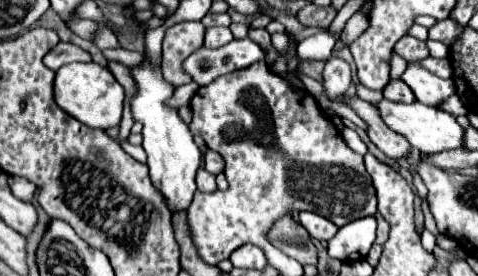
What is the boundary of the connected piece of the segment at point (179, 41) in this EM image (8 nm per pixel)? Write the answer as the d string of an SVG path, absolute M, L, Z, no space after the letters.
M177 22L165 30L163 38L163 76L175 86L189 84L191 78L183 72L181 62L197 48L203 46L205 26L201 22Z

